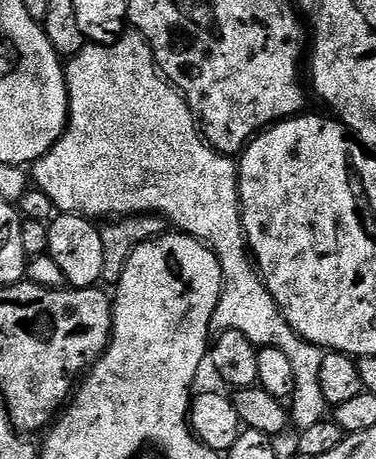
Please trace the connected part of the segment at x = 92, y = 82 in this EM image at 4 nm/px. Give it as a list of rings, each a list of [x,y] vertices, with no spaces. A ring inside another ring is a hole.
[[[133,30],[123,31],[122,35],[114,44],[91,44],[87,43],[86,47],[76,56],[69,57],[66,69],[66,91],[69,94],[69,118],[67,126],[62,133],[61,139],[54,144],[50,152],[34,162],[31,167],[33,183],[51,198],[52,202],[61,213],[82,215],[89,219],[98,220],[100,216],[110,216],[106,218],[124,218],[135,214],[153,214],[156,216],[164,216],[171,225],[174,224],[179,233],[187,236],[195,236],[197,240],[201,240],[203,244],[208,245],[215,254],[218,255],[218,261],[222,267],[222,297],[216,306],[216,310],[212,314],[211,329],[215,333],[227,332],[228,330],[240,330],[240,334],[244,334],[244,338],[248,338],[258,348],[275,348],[281,350],[292,361],[292,371],[296,374],[296,386],[294,387],[294,395],[292,397],[292,424],[298,432],[309,430],[310,427],[316,426],[316,422],[327,419],[328,405],[324,394],[320,391],[320,362],[324,355],[323,349],[316,344],[309,344],[303,336],[298,335],[296,330],[292,330],[290,323],[284,318],[284,314],[278,309],[278,303],[272,298],[272,294],[266,288],[266,281],[256,271],[256,265],[252,259],[251,253],[248,251],[246,243],[246,231],[242,228],[242,203],[238,197],[238,165],[229,156],[224,156],[222,153],[211,148],[206,143],[199,127],[198,121],[194,119],[192,110],[186,105],[186,99],[182,93],[163,76],[162,71],[158,68],[158,64],[154,61],[152,50],[148,46],[145,38],[138,35]]]

